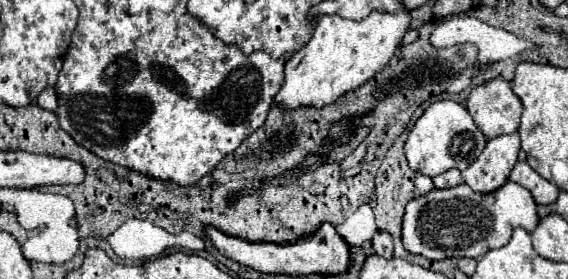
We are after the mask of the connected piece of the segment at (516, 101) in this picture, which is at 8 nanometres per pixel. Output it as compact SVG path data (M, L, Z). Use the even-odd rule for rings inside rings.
M502 76L476 86L466 100L466 108L488 140L500 134L514 134L520 126L522 102Z

